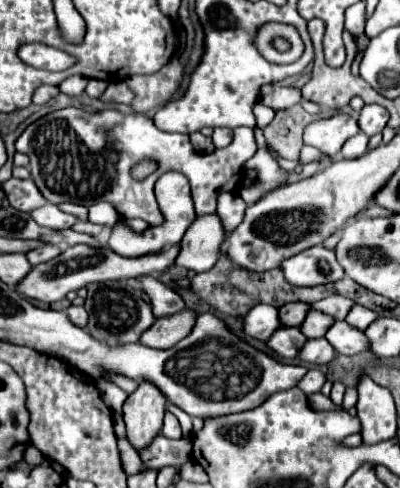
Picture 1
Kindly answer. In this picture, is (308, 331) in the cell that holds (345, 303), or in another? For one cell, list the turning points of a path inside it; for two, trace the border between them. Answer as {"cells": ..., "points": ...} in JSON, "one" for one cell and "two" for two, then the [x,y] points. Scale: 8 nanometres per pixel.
{"cells":"two","points":[[310,308],[314,308],[319,312],[324,312],[325,314],[332,316],[336,321]]}

